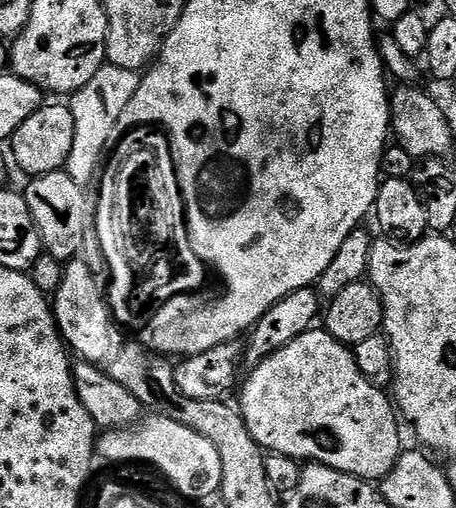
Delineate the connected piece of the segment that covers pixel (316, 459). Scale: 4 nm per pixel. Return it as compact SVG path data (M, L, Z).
M312 329L301 333L301 337L289 341L289 345L277 349L277 353L273 353L268 359L262 359L259 363L254 364L250 370L251 376L243 383L243 392L239 395L237 406L243 415L245 425L249 425L249 433L253 433L253 441L257 441L264 452L284 455L290 459L298 459L307 463L320 463L331 469L337 469L341 473L349 473L353 477L368 481L384 479L399 460L405 444L403 444L402 437L399 436L400 420L397 418L396 408L393 406L388 392L367 380L365 373L361 373L361 369L357 365L354 350L346 343L334 339L326 329Z

